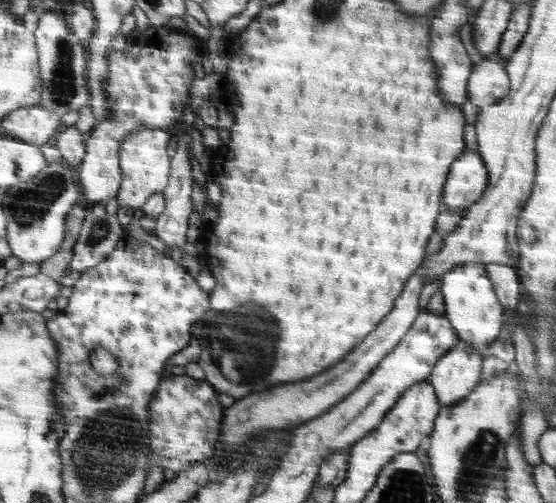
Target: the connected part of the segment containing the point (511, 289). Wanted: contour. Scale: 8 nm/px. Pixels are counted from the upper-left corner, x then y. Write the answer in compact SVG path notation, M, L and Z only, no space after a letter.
M486 264L486 273L496 287L497 297L505 308L516 308L521 297L521 282L515 267L504 264Z

